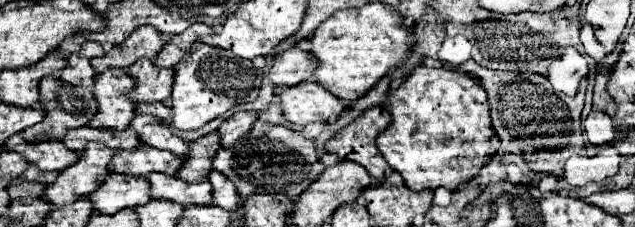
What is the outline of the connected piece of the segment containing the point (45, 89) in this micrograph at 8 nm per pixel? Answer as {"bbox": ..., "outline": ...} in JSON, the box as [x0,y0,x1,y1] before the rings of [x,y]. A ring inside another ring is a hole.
{"bbox":[21,75,95,141],"outline":[[[51,75],[51,77],[45,77],[39,85],[39,93],[41,93],[41,105],[45,109],[45,119],[39,123],[39,125],[33,125],[29,129],[25,129],[21,135],[23,139],[27,141],[47,141],[47,139],[63,139],[65,133],[69,129],[75,129],[75,127],[85,127],[87,121],[95,115],[95,97],[93,97],[93,89],[87,89],[87,87],[73,87],[73,85],[67,85],[63,83],[59,77]]]}

